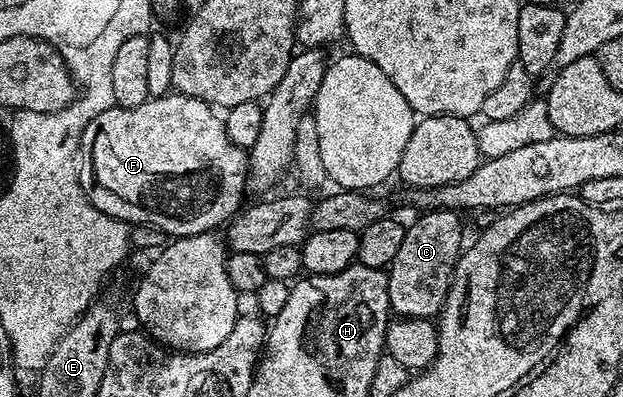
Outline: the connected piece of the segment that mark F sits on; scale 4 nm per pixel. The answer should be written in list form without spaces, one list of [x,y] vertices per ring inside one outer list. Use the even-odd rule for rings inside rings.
[[[181,94],[156,96],[145,100],[140,106],[132,106],[131,108],[115,106],[104,110],[104,114],[96,114],[96,118],[92,118],[92,122],[88,122],[88,126],[84,130],[80,141],[80,151],[76,157],[78,161],[78,181],[84,190],[84,194],[92,202],[92,206],[96,206],[96,210],[100,210],[112,218],[126,221],[127,225],[151,224],[153,228],[159,228],[161,232],[174,238],[195,236],[201,232],[214,232],[218,230],[218,227],[221,229],[243,207],[242,186],[244,190],[244,185],[248,180],[248,152],[247,149],[236,146],[230,141],[223,117],[214,115],[218,114],[211,105],[204,103],[203,100]]]

